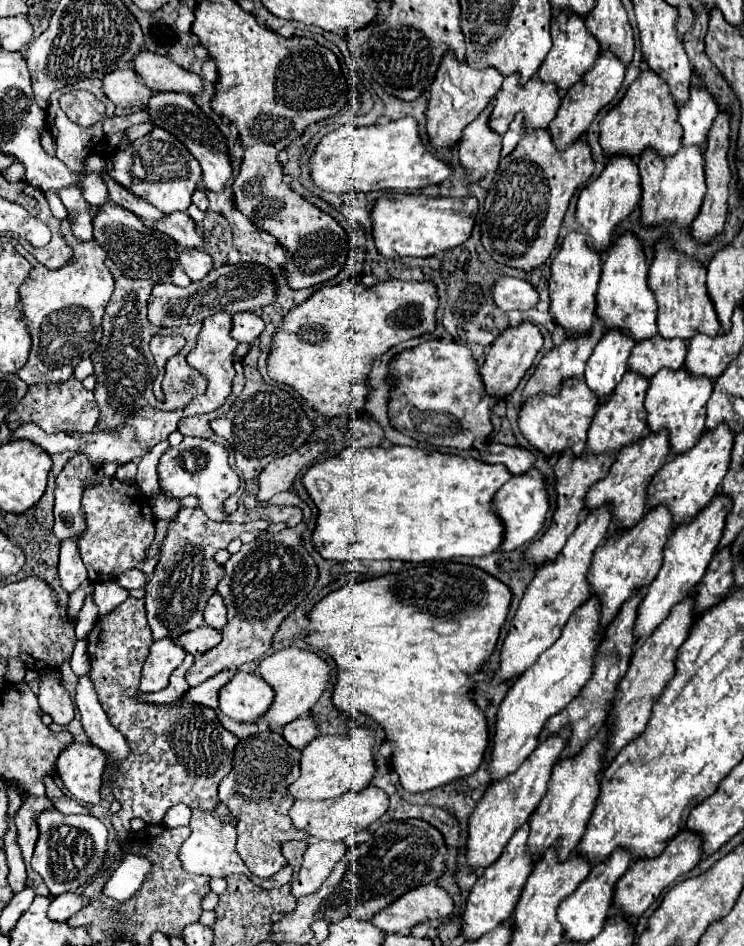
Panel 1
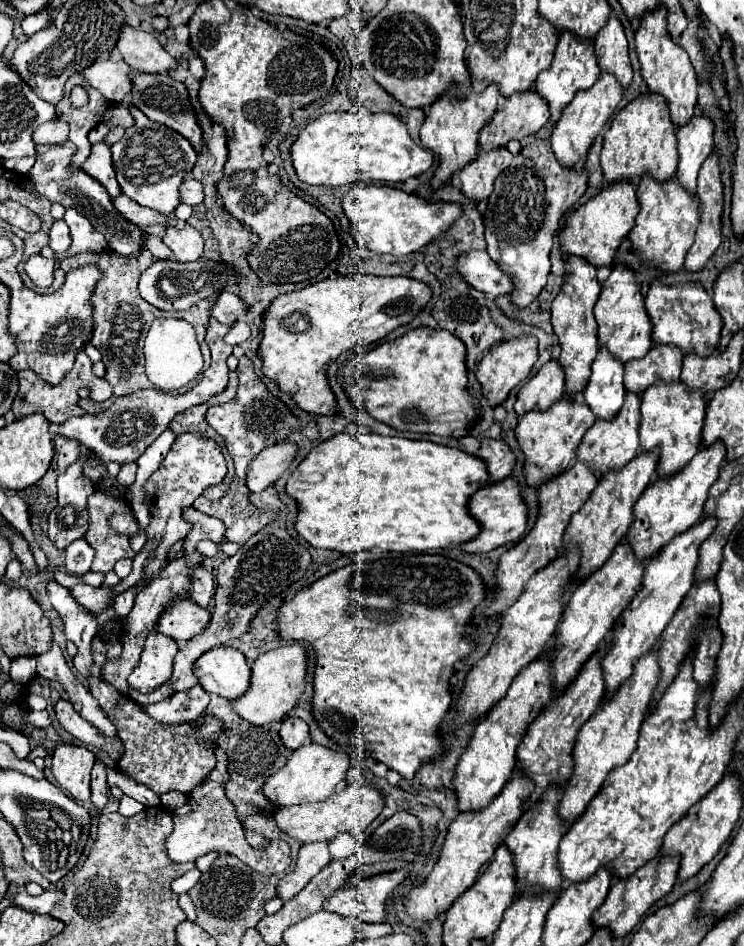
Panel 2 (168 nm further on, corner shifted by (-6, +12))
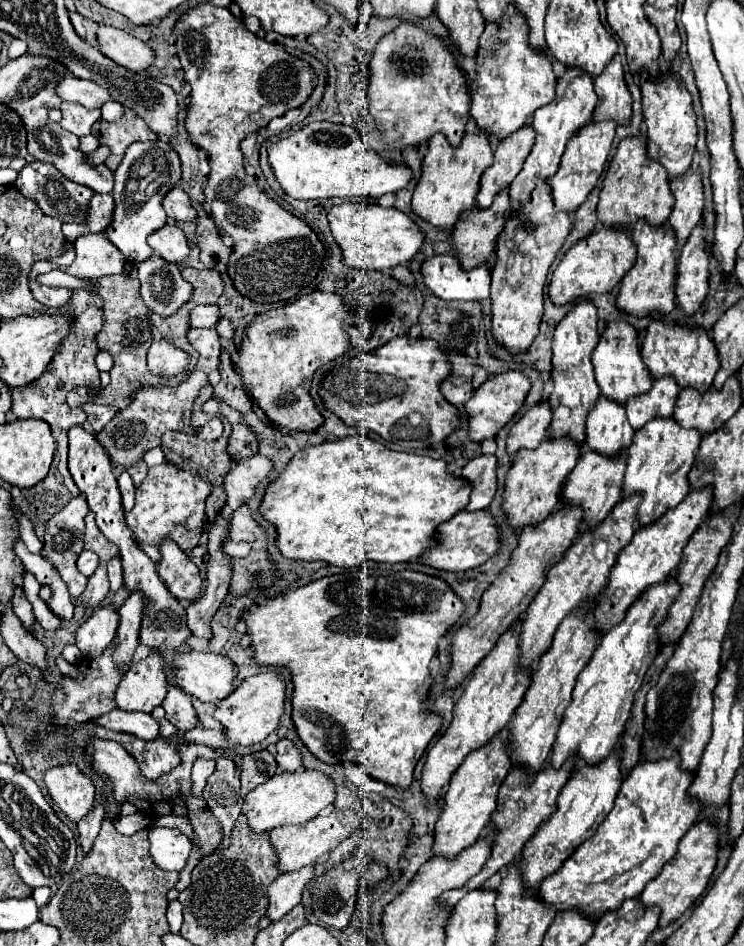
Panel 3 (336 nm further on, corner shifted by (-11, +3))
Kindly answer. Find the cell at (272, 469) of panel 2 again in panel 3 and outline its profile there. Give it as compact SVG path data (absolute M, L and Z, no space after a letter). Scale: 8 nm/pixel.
M254 455L234 463L232 469L224 475L224 485L222 485L222 489L226 491L226 505L232 511L244 505L254 495L254 487L262 479L266 479L270 471L272 471L272 461L268 461L268 457L262 455Z

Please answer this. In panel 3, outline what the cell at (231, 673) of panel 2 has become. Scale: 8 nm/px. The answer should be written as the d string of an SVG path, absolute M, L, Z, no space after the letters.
M188 651L188 653L176 653L172 659L174 665L174 677L176 677L176 685L180 689L184 689L188 695L200 699L200 701L210 701L210 703L218 703L224 697L228 697L232 693L232 681L236 677L236 667L234 663L224 657L224 655L216 655L216 653L200 653L200 651Z

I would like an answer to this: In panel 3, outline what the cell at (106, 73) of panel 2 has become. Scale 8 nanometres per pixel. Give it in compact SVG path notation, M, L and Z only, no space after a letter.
M64 77L56 85L56 95L62 101L80 103L88 109L100 109L110 99L110 93L104 87L96 85L94 81L84 81L76 77Z

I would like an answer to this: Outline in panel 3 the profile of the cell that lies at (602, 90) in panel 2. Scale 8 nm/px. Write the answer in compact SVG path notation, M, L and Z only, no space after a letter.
M612 121L588 123L588 125L584 125L584 129L580 129L580 133L576 133L572 137L572 141L568 141L560 169L550 179L550 189L552 189L556 213L560 213L560 211L574 213L588 199L590 191L596 187L596 183L604 171L604 165L608 161L614 131L616 131L616 123L612 123Z

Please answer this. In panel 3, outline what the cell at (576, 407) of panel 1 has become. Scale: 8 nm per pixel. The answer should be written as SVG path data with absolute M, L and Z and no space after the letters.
M560 437L558 441L546 439L534 451L522 449L520 453L516 453L516 457L512 459L512 467L506 473L504 493L502 493L502 499L504 499L502 511L508 515L508 523L512 531L518 533L528 525L538 525L552 513L552 509L560 501L560 491L568 473L578 463L580 451L582 447L576 445L572 439Z

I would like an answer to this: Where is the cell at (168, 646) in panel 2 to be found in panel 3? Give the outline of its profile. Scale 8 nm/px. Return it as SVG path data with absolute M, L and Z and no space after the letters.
M160 653L148 655L144 661L134 663L122 677L120 689L116 689L116 705L124 711L152 713L166 697L166 677Z

